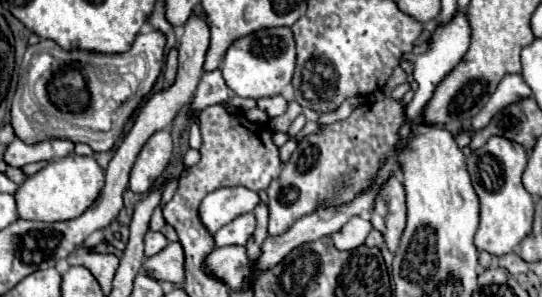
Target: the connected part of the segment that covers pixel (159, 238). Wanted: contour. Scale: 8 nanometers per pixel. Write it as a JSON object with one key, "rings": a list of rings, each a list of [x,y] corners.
{"rings":[[[148,232],[144,236],[144,256],[150,258],[154,254],[158,254],[162,248],[166,248],[168,240],[160,234],[160,232]]]}

